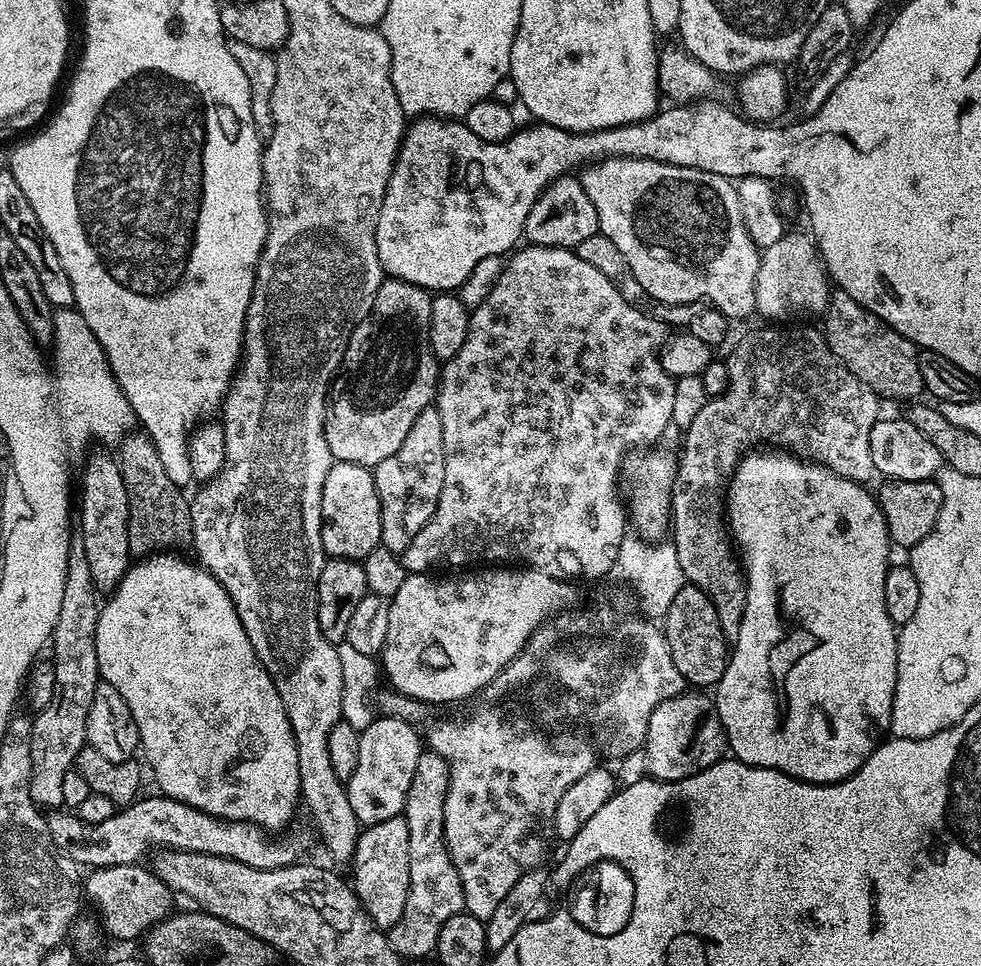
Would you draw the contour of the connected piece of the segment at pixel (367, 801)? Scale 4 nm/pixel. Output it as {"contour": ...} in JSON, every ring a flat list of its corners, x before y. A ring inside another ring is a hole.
{"contour":[[377,715,360,732,358,742,358,766,346,781,350,806,360,819,361,825,386,822,404,811,406,794,410,782,414,782,414,770,422,751,422,736,415,732,413,725,393,716]]}

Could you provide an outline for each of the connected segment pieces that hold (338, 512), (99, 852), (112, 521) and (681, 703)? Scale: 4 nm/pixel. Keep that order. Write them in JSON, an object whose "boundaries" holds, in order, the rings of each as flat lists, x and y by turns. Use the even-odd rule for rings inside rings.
{"boundaries":[[[350,462,333,463,330,474,326,474,326,486,322,486,322,546,329,557,337,560,359,560,370,554,370,550,381,547,380,531,382,518,376,493,376,477,361,464]],[[163,794,155,795,137,798,123,810,106,818,106,822,97,824,82,822,68,810,49,811,46,816,48,833,62,854,69,856,77,866,88,870,137,863,141,859,139,856,151,844,164,844,160,846,168,850,226,856,229,860,237,860,251,868,284,868,288,864,297,863,303,857,300,855,308,848,308,840,300,832,286,837,284,844,279,844,256,824,238,820,225,822,219,816,212,816,201,808,192,808,181,800]],[[96,452,84,464,84,477,78,492,78,540,86,546,90,578,97,593,111,594,122,582,130,567,128,551,128,499,120,465,104,452],[81,508,81,512,80,512],[81,532,81,536,80,536]],[[703,691,680,692,659,704,650,714,642,751,651,779,665,782,684,780,711,764,717,764,725,755,724,727,718,718,715,699,700,692]]]}

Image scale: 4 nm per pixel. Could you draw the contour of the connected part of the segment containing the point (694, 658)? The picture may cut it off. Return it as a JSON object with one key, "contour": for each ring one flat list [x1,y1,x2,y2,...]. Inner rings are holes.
{"contour":[[685,586,678,591,669,612,662,619,662,631,668,639,674,666,678,666,678,670,689,685,719,684,724,667,728,665,730,650,718,626,718,614,714,614,714,606,701,588]]}

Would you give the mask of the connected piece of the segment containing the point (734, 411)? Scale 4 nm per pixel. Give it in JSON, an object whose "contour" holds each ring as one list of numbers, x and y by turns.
{"contour":[[770,326,774,328,760,328,757,332,752,332,749,336,744,336,740,340,740,345,732,352,732,357,727,357,728,365,728,385,726,390,720,396,714,396,705,399,704,405,697,410,692,416,692,421,688,424,688,429,684,432,684,449,680,448,678,452,678,467,676,470,676,480,696,480,704,472,707,464,713,464,718,471,724,474,731,473,736,467,742,453,751,449,759,440,766,440,780,450,787,450,801,458,807,458,817,464,821,464,824,468,829,468,832,472,837,472,842,478,847,480,855,480,857,482,868,482,871,476,874,476,876,467,874,466,874,458,870,458,870,430,874,430,876,421,881,419,880,412,881,401,875,392,867,388,858,378,854,378,854,374,850,374,850,370,846,370,846,366,840,364,840,359,836,357,830,350,830,346,824,341,824,333,819,327,816,328,778,328,782,326]]}

